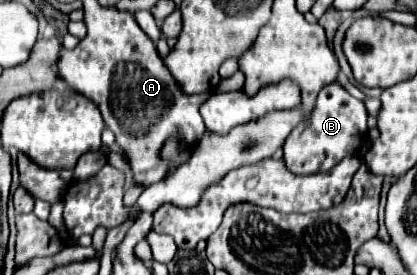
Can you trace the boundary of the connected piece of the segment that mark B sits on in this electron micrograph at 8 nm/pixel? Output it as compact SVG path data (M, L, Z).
M339 80L325 86L313 108L313 114L303 120L287 138L285 162L287 168L295 174L311 174L311 172L327 172L345 156L353 156L359 152L363 140L367 136L367 110L365 104L355 100Z

